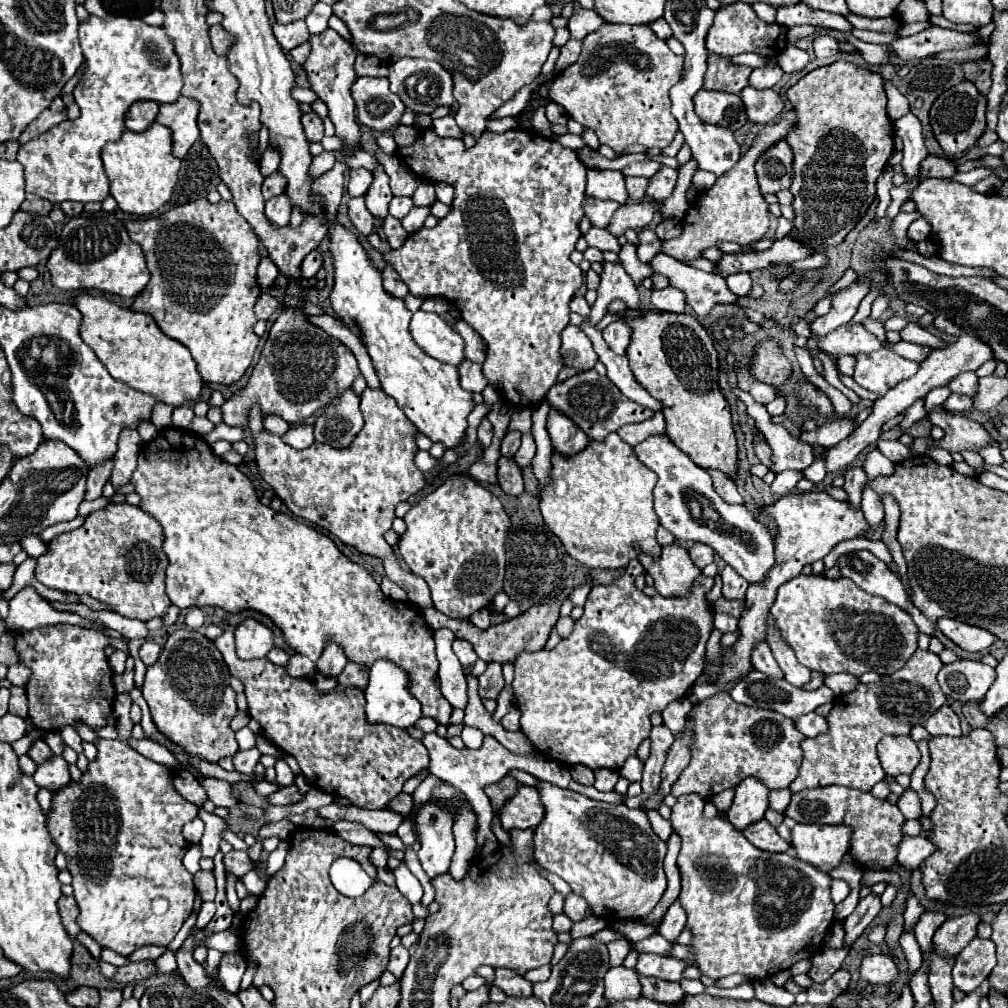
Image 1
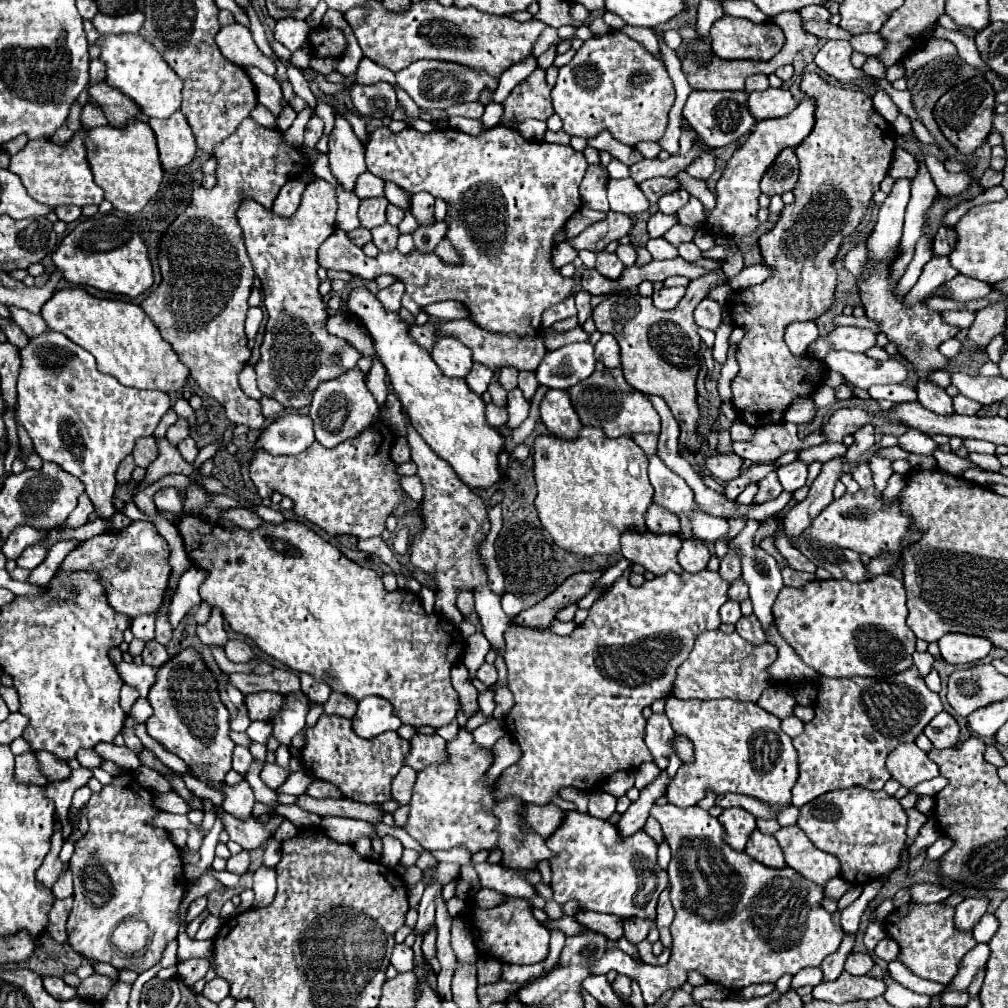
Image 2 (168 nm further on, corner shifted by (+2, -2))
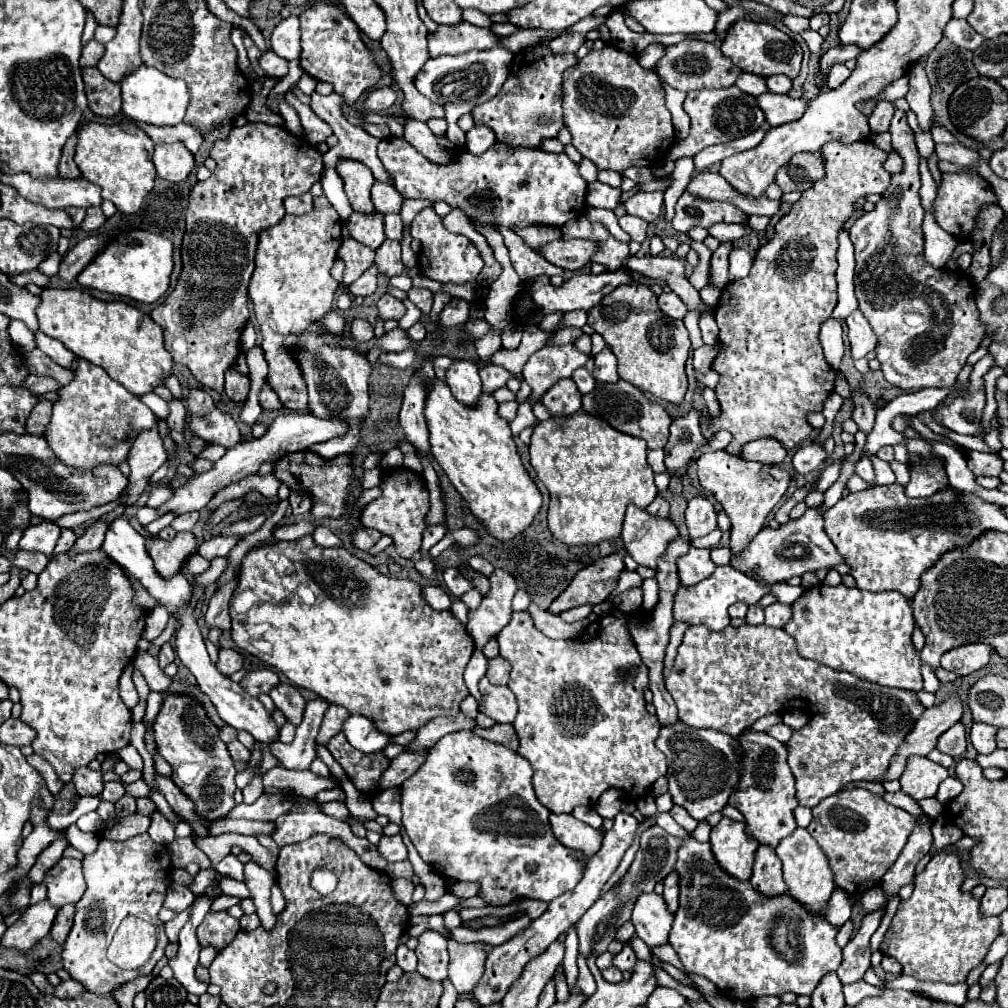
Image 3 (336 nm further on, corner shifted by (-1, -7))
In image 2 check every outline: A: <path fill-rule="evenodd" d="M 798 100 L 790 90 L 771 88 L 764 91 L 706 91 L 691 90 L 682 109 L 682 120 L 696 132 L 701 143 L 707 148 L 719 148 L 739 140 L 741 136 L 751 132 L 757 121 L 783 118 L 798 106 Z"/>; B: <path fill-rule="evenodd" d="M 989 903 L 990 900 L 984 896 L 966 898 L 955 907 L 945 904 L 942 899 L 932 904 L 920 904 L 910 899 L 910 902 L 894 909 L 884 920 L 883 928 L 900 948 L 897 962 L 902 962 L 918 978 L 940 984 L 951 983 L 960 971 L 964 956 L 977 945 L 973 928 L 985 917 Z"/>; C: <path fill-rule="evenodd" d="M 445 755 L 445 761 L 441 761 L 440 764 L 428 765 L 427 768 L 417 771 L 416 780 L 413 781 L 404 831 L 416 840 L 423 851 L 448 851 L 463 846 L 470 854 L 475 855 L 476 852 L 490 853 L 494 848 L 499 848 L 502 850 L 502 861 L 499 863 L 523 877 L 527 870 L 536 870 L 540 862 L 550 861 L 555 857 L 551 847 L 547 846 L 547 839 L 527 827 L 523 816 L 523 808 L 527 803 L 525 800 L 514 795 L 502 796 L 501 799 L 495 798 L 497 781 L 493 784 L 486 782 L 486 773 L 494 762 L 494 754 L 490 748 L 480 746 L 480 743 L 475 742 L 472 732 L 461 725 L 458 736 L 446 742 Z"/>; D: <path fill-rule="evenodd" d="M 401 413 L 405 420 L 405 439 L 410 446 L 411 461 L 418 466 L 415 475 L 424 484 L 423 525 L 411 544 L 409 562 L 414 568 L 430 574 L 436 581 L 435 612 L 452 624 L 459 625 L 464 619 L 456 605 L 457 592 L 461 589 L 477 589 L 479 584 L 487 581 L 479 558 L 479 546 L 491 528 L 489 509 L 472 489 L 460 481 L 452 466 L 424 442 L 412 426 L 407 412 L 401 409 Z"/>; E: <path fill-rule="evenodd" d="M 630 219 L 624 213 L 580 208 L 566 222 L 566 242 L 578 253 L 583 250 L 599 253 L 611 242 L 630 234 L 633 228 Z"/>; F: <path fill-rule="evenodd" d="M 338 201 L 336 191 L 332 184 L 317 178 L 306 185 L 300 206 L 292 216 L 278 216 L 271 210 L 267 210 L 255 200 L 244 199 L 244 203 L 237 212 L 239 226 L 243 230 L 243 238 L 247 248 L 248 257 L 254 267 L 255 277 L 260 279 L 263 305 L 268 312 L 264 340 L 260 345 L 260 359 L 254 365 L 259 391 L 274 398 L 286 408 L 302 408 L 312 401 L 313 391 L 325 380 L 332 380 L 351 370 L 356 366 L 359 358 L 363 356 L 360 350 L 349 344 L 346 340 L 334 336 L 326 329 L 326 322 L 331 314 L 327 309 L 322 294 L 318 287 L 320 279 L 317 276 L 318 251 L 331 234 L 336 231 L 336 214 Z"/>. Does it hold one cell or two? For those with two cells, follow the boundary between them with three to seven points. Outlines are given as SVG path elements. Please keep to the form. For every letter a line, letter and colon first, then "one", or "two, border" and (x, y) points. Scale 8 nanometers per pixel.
A: two, border (747, 93), (747, 107), (751, 115), (757, 120)
B: two, border (955, 907), (954, 924), (960, 929), (972, 929)
C: one
D: one
E: two, border (607, 212), (607, 215), (602, 220), (591, 223), (579, 233), (567, 239)
F: one

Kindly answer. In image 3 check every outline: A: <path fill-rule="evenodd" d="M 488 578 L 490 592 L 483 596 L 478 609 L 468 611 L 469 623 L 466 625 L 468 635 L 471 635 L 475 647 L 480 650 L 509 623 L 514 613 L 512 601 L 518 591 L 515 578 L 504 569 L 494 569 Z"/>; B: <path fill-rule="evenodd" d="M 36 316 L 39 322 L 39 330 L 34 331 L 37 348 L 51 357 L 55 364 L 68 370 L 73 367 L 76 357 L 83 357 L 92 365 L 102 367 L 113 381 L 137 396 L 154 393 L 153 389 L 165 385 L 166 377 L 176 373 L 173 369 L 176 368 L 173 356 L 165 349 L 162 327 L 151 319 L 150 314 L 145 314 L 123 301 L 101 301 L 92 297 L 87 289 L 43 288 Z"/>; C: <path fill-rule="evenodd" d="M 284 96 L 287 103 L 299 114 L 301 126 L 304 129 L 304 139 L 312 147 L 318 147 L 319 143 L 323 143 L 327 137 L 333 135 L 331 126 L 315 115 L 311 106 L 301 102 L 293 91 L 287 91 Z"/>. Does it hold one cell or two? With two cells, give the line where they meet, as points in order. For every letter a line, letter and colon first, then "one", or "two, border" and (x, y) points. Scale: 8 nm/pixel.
A: one
B: two, border (39, 330), (59, 340), (76, 356)
C: one

